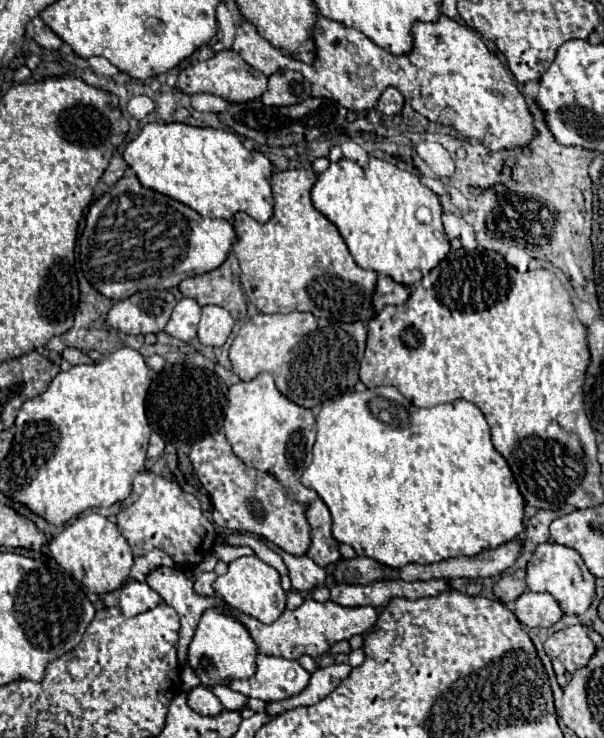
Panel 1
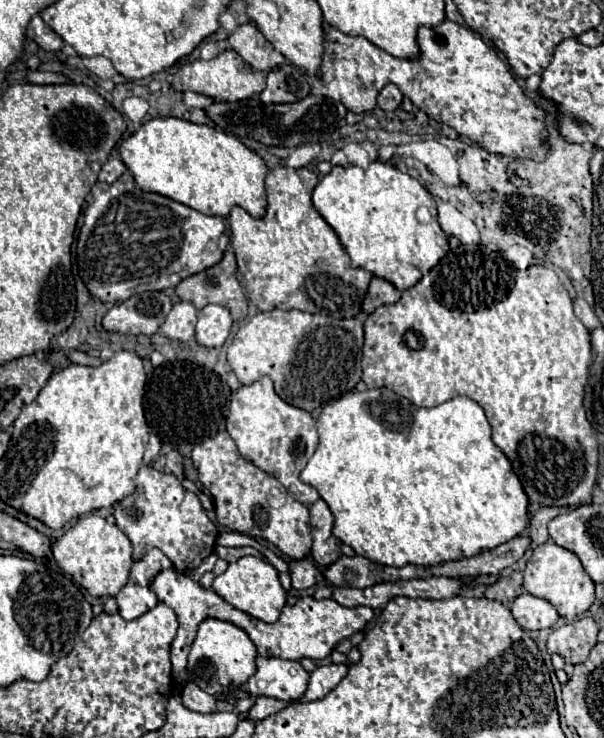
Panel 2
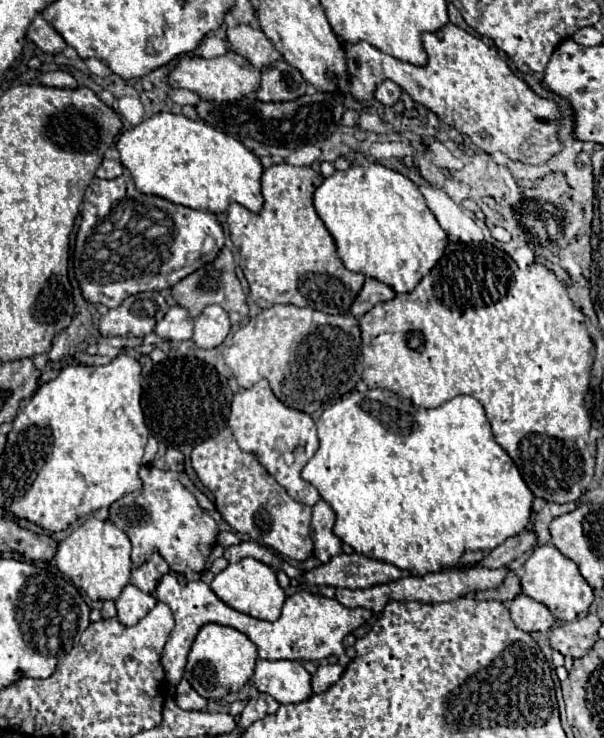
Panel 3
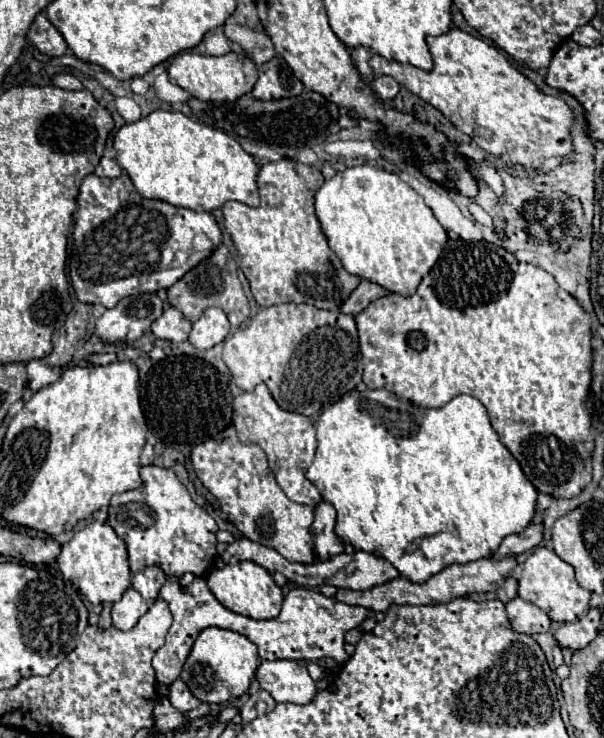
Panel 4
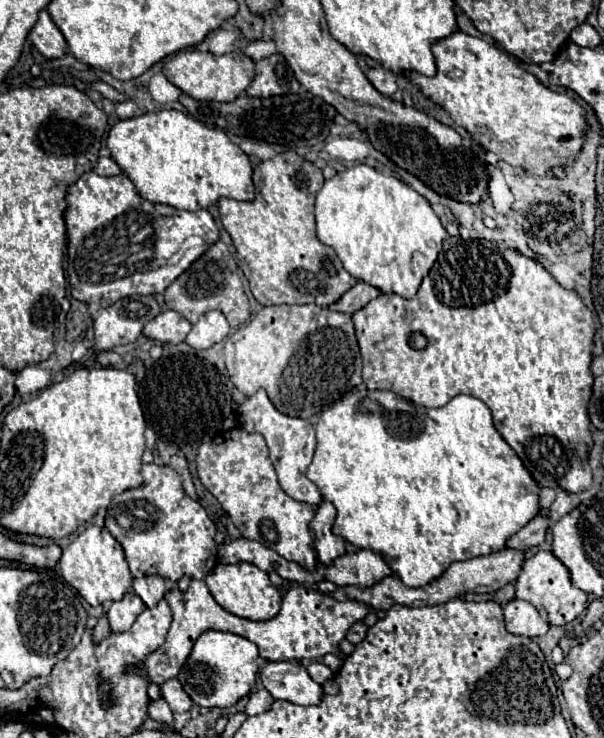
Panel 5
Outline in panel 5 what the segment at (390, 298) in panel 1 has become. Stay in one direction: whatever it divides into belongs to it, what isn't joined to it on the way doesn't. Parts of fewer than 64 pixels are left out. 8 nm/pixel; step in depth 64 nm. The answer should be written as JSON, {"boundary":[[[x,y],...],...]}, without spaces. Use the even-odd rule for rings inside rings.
{"boundary":[[[356,282],[346,294],[342,294],[340,300],[330,304],[330,310],[352,314],[352,312],[364,308],[370,300],[374,300],[378,296],[380,296],[380,290],[376,290],[374,286],[368,286],[366,282]]]}

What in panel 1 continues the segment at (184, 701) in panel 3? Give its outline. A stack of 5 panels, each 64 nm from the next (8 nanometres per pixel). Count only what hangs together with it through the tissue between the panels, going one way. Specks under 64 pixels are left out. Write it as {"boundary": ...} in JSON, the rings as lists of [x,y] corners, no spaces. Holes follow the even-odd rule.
{"boundary":[[[196,686],[188,692],[188,706],[204,716],[216,716],[222,712],[222,704],[220,700],[212,694],[212,690],[204,688],[204,686]]]}

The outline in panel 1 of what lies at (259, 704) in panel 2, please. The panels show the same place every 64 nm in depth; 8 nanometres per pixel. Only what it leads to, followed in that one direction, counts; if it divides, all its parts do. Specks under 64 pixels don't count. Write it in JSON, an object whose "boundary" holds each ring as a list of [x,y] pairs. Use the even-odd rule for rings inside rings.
{"boundary":[[[332,664],[328,668],[318,668],[312,674],[310,684],[306,686],[306,690],[302,690],[300,694],[296,694],[292,698],[280,700],[280,702],[268,702],[264,712],[276,716],[280,712],[286,712],[286,710],[292,710],[292,708],[298,708],[298,706],[316,704],[322,698],[326,698],[350,674],[350,670],[352,670],[350,664]]]}

